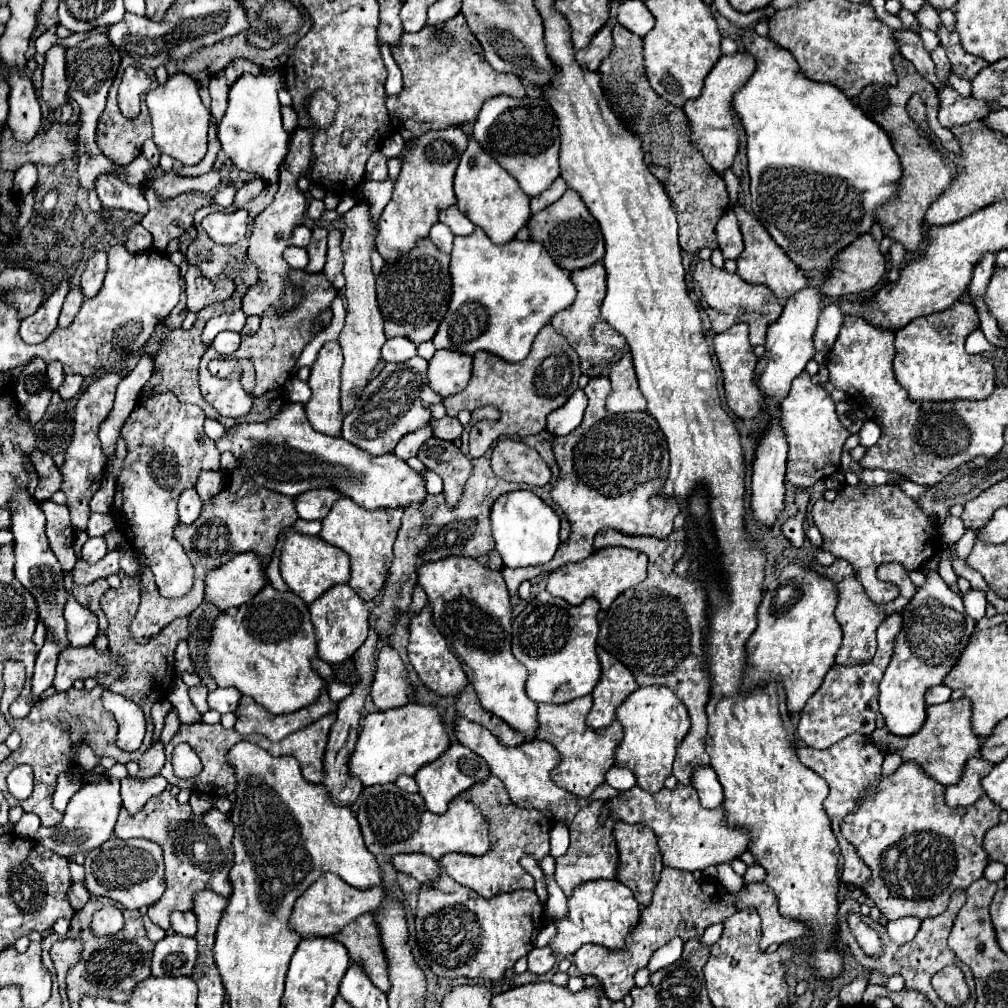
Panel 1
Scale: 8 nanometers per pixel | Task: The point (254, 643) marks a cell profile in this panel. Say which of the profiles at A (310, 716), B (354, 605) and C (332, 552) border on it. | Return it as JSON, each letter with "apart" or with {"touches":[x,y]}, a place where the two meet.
{"A":{"touches":[283,713]},"B":{"touches":[313,630]},"C":{"touches":[299,597]}}

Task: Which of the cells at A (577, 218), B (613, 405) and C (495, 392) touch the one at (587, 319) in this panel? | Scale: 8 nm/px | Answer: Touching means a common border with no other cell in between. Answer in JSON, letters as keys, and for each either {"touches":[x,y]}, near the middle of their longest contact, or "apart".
{"A":{"touches":[585,267]},"B":{"touches":[617,357]},"C":{"touches":[568,343]}}

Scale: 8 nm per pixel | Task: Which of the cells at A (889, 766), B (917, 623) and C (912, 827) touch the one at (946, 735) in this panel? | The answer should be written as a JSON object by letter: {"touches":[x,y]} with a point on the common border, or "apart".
{"A":{"touches":[897,753]},"B":{"touches":[915,732]},"C":{"touches":[925,772]}}

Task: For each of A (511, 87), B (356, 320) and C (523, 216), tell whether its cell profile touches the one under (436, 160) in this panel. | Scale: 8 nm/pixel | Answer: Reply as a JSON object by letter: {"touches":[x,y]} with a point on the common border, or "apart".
{"A":{"touches":[433,129]},"B":{"touches":[376,234]},"C":{"touches":[456,169]}}

